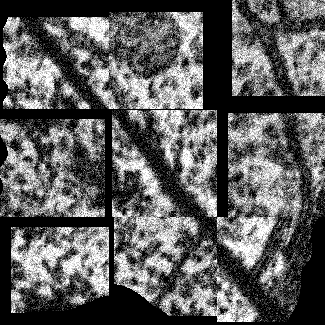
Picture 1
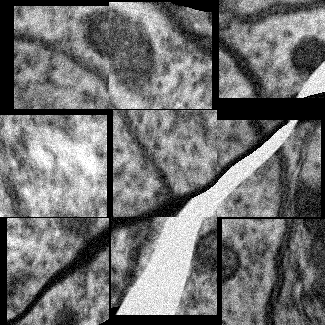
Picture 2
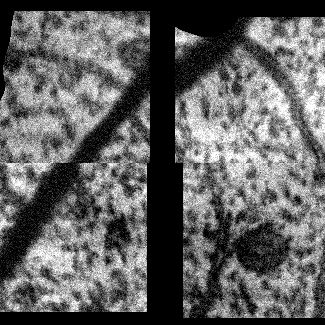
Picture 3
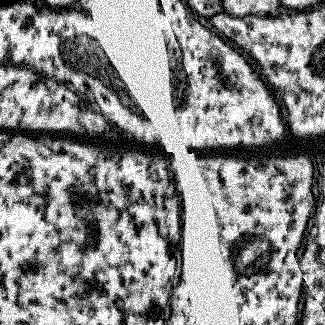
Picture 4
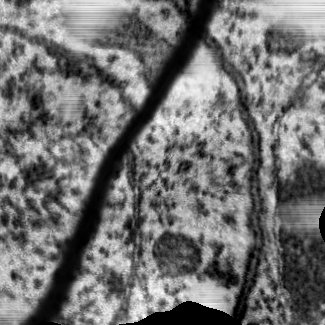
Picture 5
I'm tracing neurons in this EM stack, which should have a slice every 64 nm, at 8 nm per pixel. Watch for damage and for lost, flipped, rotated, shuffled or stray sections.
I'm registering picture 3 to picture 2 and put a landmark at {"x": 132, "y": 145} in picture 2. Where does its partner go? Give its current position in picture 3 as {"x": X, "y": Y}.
{"x": 133, "y": 128}

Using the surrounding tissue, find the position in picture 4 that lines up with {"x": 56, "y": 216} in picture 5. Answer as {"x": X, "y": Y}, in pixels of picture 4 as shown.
{"x": 44, "y": 207}

